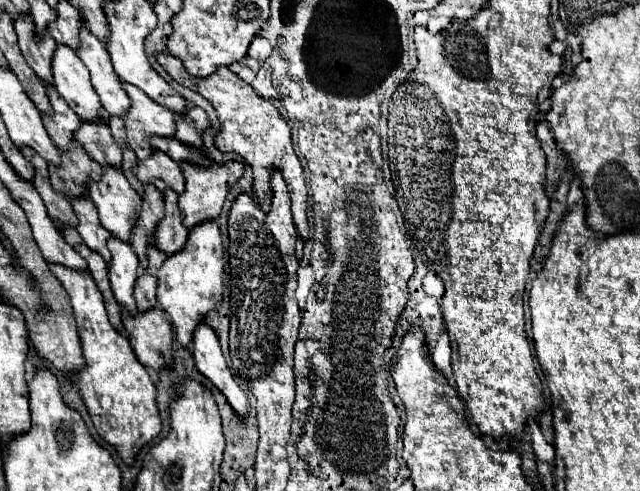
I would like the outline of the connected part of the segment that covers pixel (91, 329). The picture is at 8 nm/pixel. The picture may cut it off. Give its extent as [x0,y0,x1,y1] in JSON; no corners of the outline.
[48,265,160,465]

